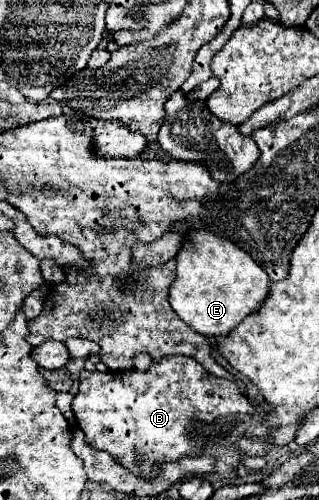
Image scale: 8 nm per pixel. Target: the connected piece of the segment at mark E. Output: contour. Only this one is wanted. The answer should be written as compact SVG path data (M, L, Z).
M189 231L175 257L177 277L169 287L173 311L205 337L227 335L267 297L267 273L237 245L209 231Z

